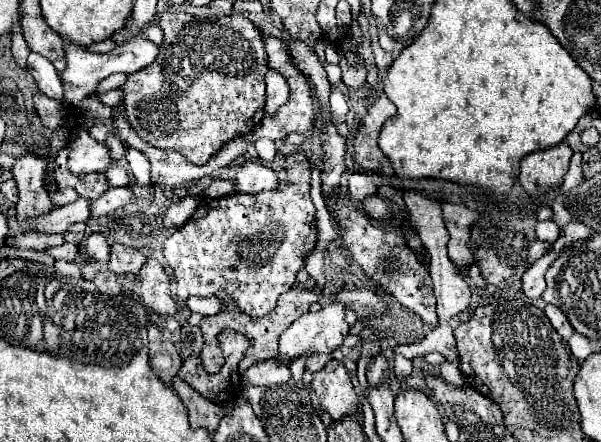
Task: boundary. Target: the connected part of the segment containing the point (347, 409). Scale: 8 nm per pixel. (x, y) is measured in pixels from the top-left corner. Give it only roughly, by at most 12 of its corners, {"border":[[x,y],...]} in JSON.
{"border":[[342,362],[316,372],[312,388],[334,422],[356,414]]}

